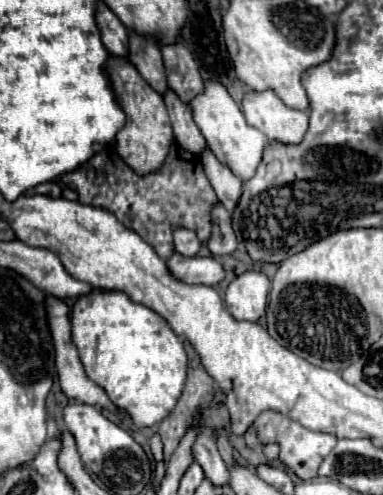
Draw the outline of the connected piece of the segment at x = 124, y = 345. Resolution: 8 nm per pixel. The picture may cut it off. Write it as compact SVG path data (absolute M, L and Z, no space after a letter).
M92 289L88 295L76 299L70 323L72 323L72 341L78 347L86 375L94 383L98 383L108 393L108 397L132 417L132 421L138 427L154 427L172 413L184 389L188 359L182 347L182 339L168 327L168 323L160 315L156 315L154 311L150 311L140 303L130 301L126 293Z

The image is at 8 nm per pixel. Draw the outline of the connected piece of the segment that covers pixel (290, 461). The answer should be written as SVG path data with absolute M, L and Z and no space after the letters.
M266 411L256 423L254 427L258 429L260 441L268 443L268 441L276 441L280 445L280 461L290 467L300 479L312 479L318 475L318 467L322 463L322 459L334 449L334 443L338 441L334 435L326 435L326 433L316 433L310 431L306 427L302 427L300 423L292 421L290 417L276 413L276 411Z

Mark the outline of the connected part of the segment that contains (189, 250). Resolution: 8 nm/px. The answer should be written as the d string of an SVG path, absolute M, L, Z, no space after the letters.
M184 227L174 229L174 249L184 257L194 257L200 251L202 243L194 235L194 231L186 231Z

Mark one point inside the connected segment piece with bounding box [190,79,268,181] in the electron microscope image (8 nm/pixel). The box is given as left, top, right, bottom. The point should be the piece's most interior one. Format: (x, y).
(239, 146)

